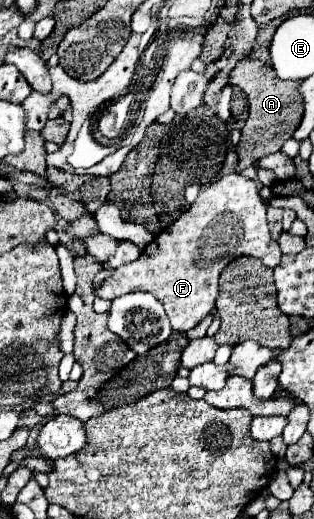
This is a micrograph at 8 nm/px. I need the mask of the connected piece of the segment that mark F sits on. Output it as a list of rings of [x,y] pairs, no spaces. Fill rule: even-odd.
[[[235,172],[201,190],[189,210],[155,236],[155,254],[151,244],[141,252],[137,262],[117,268],[94,289],[94,293],[99,298],[115,300],[137,290],[149,292],[165,306],[171,328],[175,332],[187,332],[211,314],[217,300],[217,280],[221,270],[241,256],[259,258],[265,266],[275,268],[281,260],[281,250],[269,234],[265,202],[257,192],[255,182]]]

